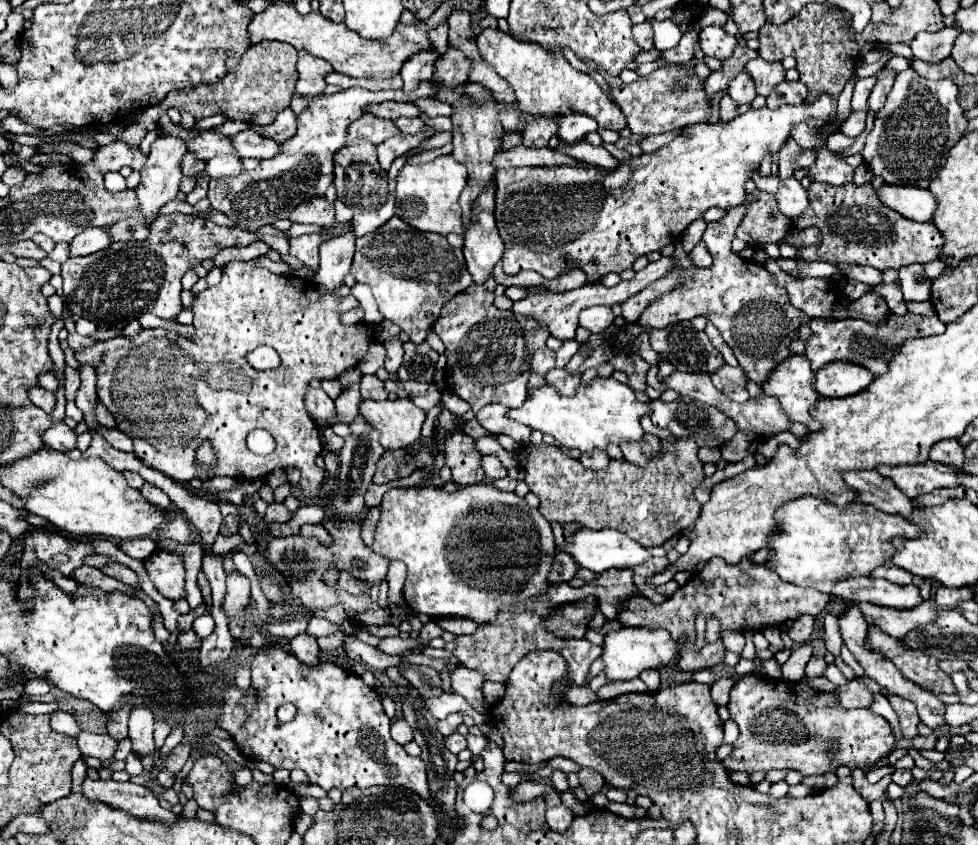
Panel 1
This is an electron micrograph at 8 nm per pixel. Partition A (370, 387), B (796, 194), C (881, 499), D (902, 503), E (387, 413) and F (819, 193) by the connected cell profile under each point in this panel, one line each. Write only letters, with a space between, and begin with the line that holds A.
A
B
C D
E
F

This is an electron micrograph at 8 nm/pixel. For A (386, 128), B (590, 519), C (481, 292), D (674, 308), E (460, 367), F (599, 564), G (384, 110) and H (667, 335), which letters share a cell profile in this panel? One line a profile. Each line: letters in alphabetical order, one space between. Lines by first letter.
A
B
C E
D
F
G
H

